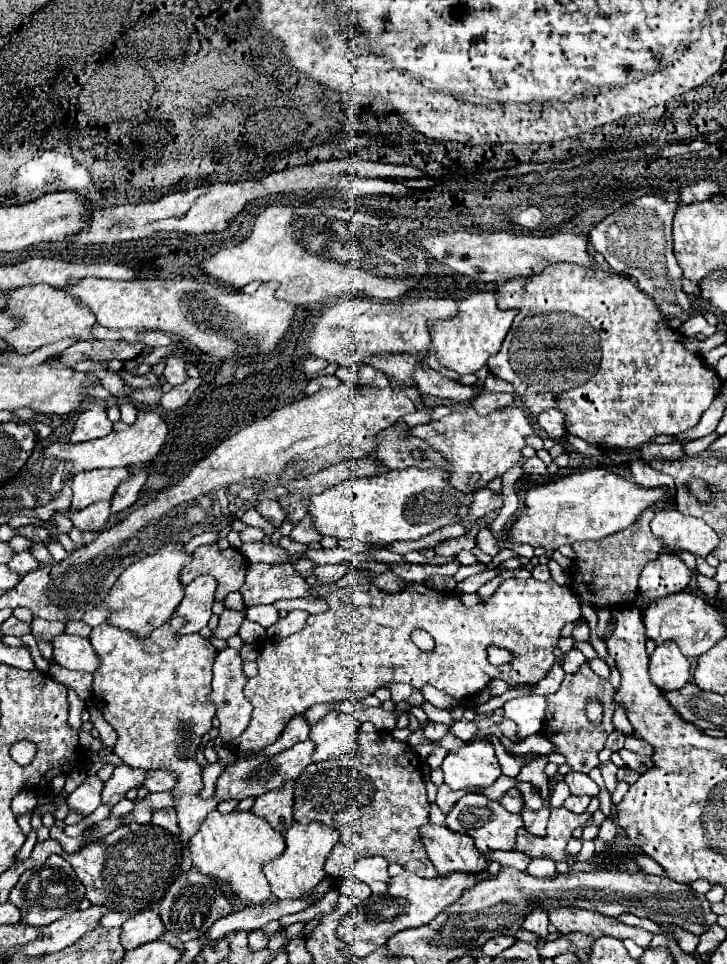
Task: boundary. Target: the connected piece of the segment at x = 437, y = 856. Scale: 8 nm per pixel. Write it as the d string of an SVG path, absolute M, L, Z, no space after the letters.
M429 821L421 825L421 841L439 875L453 871L483 873L487 869L485 857L475 849L473 839L467 835L457 835L455 831Z

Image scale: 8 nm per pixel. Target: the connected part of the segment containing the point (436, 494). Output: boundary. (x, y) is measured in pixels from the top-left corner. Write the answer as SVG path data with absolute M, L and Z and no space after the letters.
M409 467L403 471L385 471L375 477L351 477L333 489L313 495L309 499L311 501L309 515L313 517L315 527L321 535L331 535L337 539L357 539L363 543L409 541L409 539L421 539L445 525L461 523L461 519L469 515L469 503L473 503L473 495L475 491L465 493L457 491L457 487L449 487L449 483L445 483L443 469Z

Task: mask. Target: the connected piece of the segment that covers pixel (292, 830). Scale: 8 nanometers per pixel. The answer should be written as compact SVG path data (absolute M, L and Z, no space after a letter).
M293 823L285 831L285 851L279 855L279 859L273 859L265 863L263 873L271 883L271 893L277 899L299 899L303 893L309 893L323 877L323 863L333 849L333 845L339 841L335 827L325 827L325 823Z

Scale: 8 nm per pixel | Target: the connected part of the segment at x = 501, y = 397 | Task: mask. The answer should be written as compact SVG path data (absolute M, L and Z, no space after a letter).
M481 391L475 399L473 399L473 409L479 413L479 415L487 415L495 409L501 409L501 407L507 407L509 403L515 401L515 395L513 393L495 393L495 391Z

